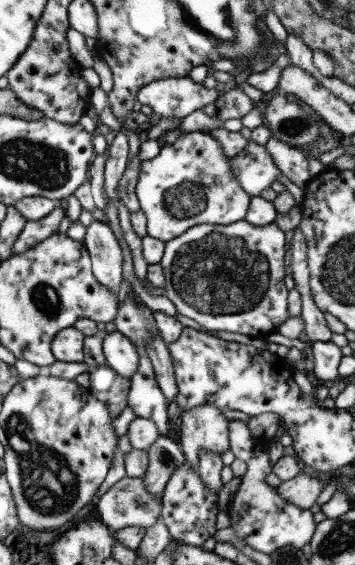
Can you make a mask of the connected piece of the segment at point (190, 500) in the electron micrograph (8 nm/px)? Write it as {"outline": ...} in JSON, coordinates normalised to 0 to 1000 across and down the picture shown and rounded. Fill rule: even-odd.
{"outline":[[[521,816],[482,841],[448,885],[448,915],[470,933],[485,954],[507,956],[524,965],[566,968],[569,961],[611,938],[606,922],[617,897],[608,869],[575,862],[563,851],[555,828],[541,830]]]}

